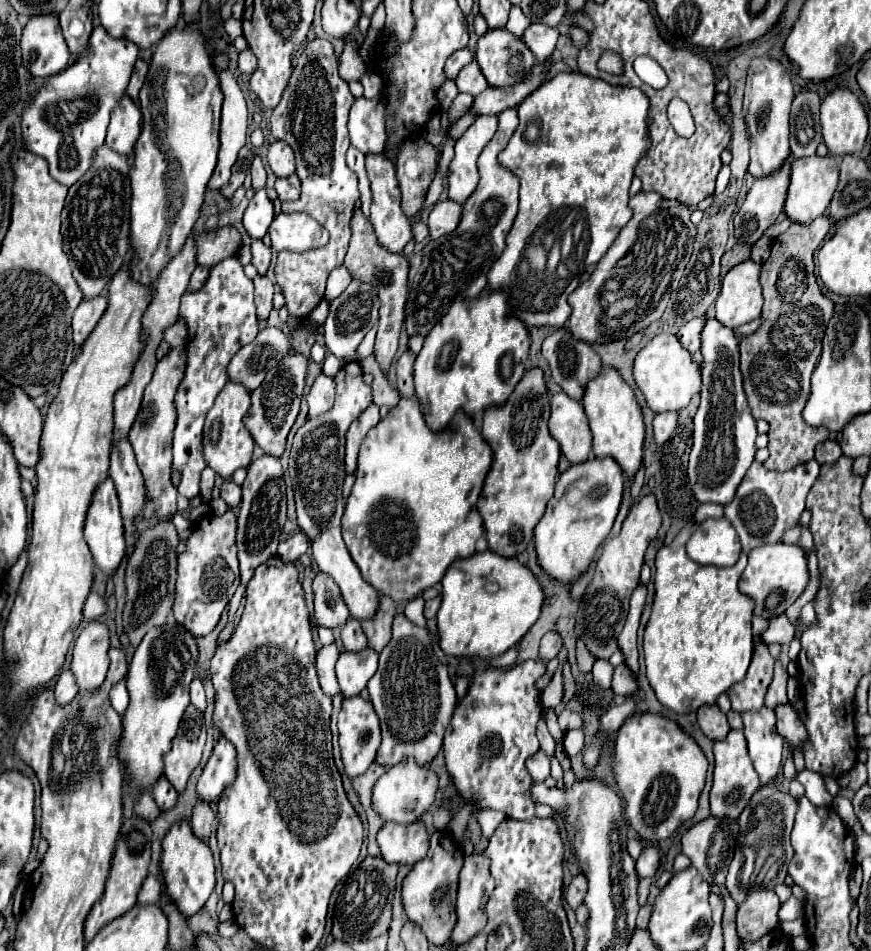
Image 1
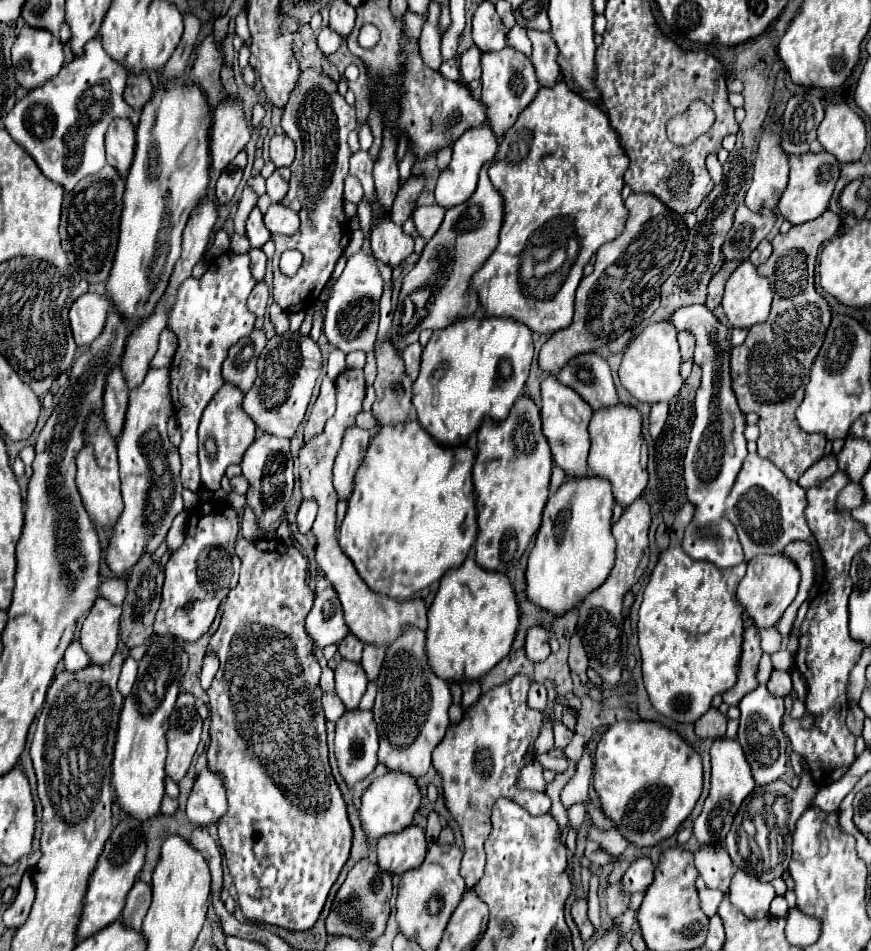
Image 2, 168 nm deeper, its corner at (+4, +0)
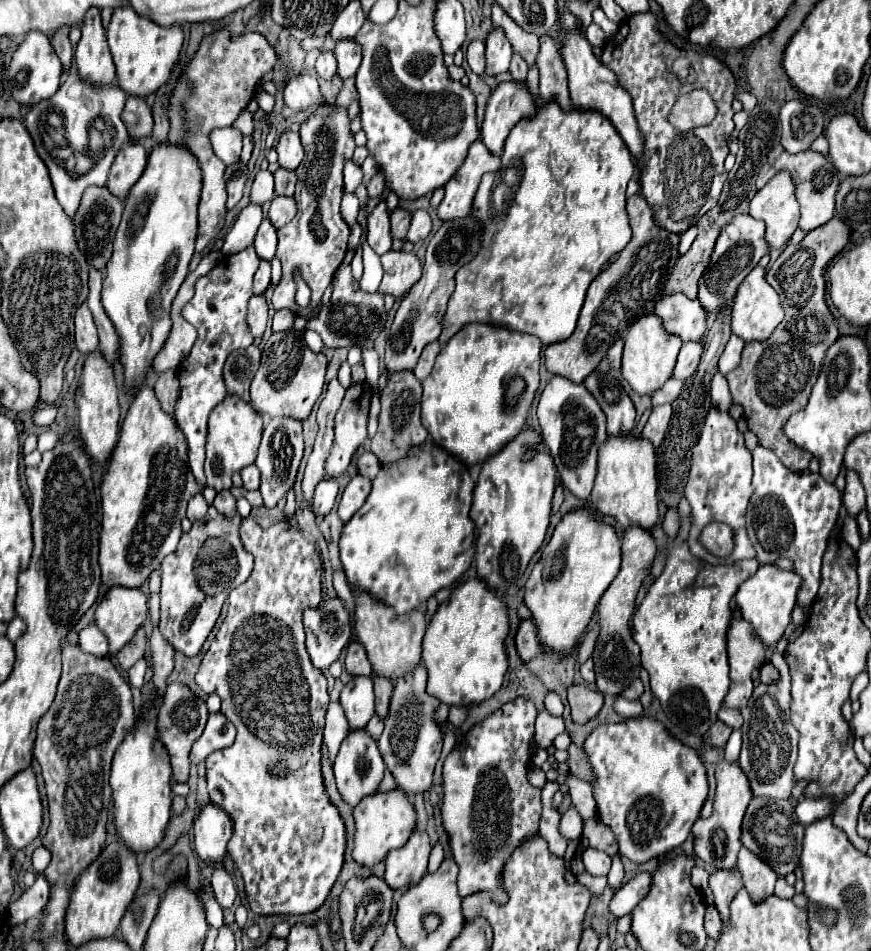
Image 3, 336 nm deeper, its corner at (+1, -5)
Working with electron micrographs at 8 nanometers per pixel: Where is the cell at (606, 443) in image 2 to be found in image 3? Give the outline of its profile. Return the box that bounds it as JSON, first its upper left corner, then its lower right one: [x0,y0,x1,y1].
[590,435,658,531]

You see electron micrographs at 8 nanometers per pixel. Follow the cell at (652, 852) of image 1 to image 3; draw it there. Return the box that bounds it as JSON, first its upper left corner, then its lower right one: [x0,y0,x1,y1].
[610,873,652,917]

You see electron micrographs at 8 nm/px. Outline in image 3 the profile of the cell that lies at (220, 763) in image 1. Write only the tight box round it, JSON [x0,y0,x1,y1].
[192,803,232,863]

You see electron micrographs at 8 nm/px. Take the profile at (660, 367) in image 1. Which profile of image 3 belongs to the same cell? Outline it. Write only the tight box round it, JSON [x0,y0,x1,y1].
[622,315,682,395]

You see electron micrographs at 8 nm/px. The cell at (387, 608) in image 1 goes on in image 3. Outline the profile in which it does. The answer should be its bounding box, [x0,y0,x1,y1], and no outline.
[372,675,392,717]

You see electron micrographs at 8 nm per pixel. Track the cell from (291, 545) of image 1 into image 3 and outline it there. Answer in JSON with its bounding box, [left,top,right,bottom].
[312,481,338,519]

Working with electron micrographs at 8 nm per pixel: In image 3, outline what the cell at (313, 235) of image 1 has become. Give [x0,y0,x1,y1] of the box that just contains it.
[268,197,296,229]

